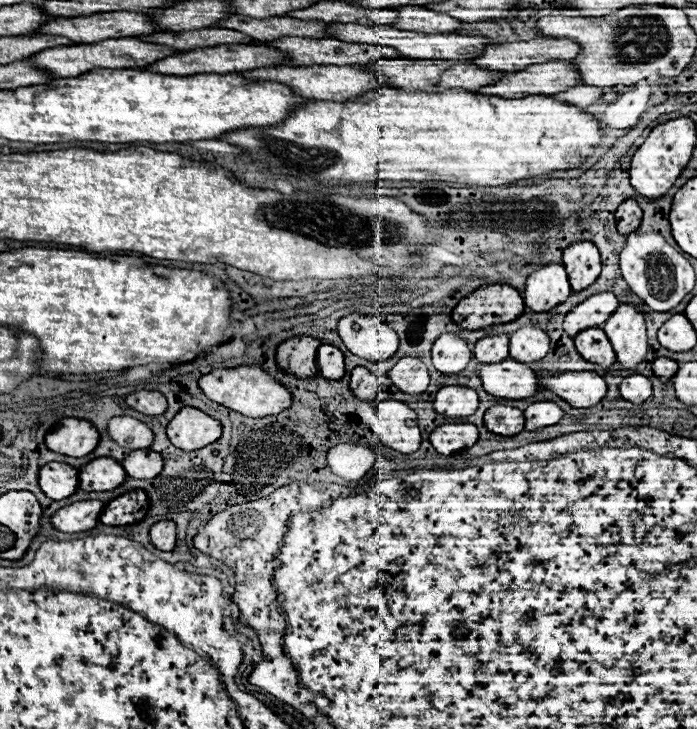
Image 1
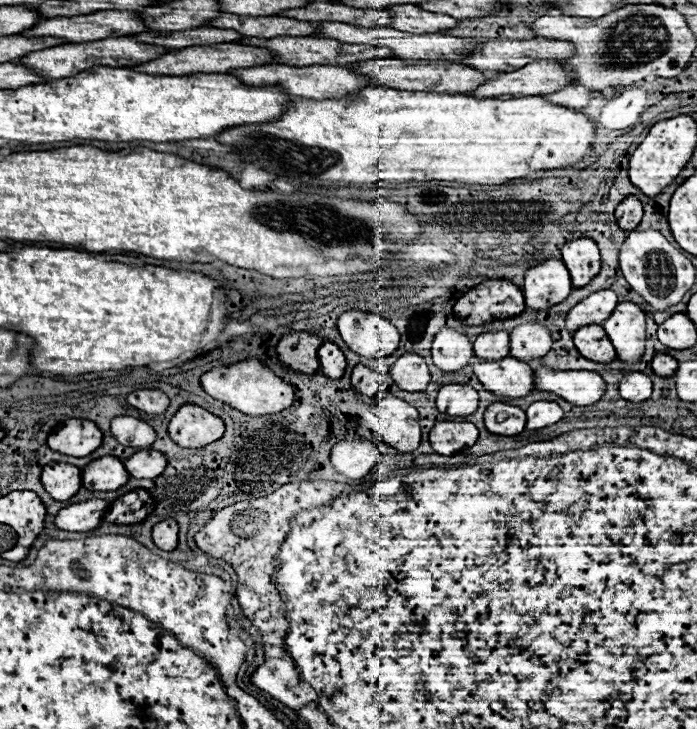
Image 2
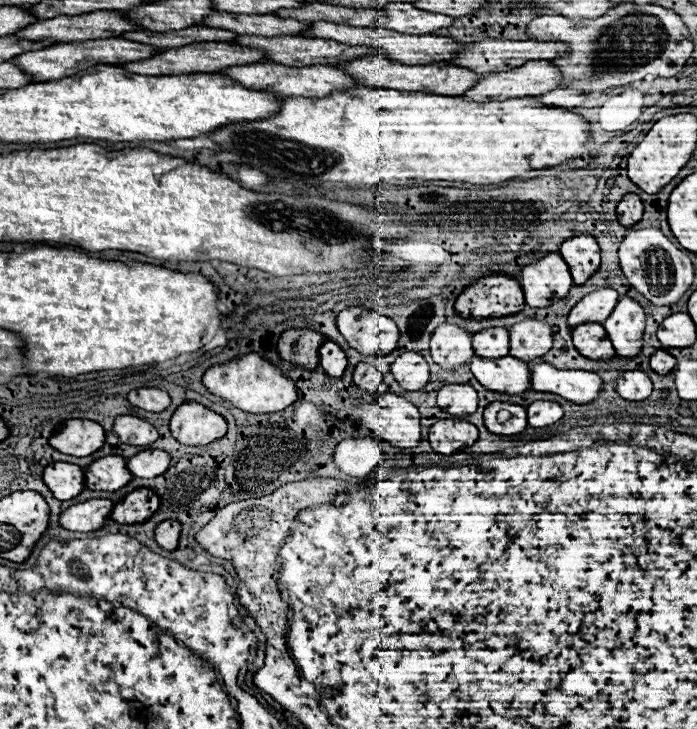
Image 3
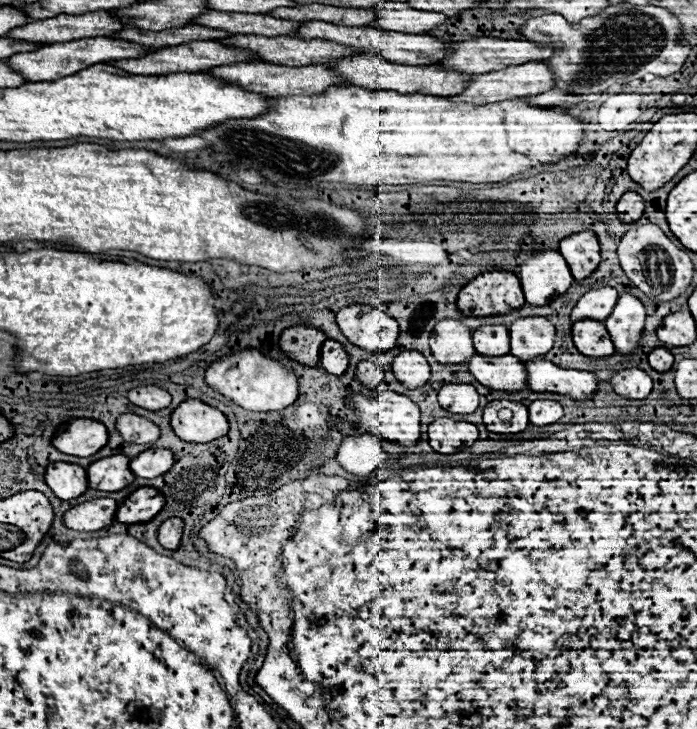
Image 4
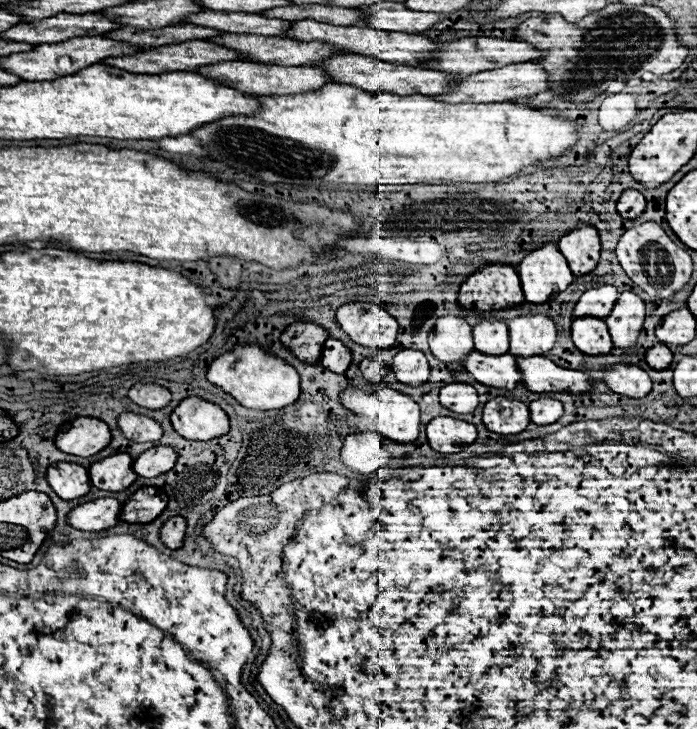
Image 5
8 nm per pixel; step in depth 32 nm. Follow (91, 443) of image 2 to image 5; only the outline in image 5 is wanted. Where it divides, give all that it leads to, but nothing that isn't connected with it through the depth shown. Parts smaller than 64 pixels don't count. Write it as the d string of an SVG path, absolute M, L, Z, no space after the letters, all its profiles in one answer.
M76 418L68 430L56 436L56 446L74 456L94 456L112 440L110 428L98 418Z

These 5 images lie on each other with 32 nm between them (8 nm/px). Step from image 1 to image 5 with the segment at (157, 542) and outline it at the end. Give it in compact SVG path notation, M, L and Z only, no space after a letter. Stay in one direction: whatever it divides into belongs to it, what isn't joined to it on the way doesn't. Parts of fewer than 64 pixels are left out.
M174 516L170 518L164 526L162 526L162 542L172 548L172 550L178 550L182 548L184 544L184 538L186 538L186 518L182 516Z

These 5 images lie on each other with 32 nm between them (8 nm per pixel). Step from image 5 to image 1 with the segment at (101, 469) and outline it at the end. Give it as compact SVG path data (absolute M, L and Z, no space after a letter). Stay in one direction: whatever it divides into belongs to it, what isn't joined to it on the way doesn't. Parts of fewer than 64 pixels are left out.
M98 458L80 468L80 488L86 492L114 490L124 482L126 472L114 458Z

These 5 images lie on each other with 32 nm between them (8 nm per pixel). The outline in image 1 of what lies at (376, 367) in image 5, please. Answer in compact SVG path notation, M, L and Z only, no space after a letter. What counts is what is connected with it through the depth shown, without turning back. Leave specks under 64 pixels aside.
M356 366L352 370L350 386L352 386L354 396L358 396L364 402L372 402L372 400L376 400L376 392L378 392L378 376L372 374L364 366Z

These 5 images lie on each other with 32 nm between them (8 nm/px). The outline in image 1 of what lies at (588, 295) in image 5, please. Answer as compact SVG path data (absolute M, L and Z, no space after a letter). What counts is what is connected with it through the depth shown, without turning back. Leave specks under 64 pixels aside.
M598 292L580 302L578 306L574 306L566 314L564 330L568 332L568 336L574 336L576 332L580 332L580 328L590 328L592 324L602 326L604 320L608 320L608 316L612 316L616 308L618 300L612 292Z

